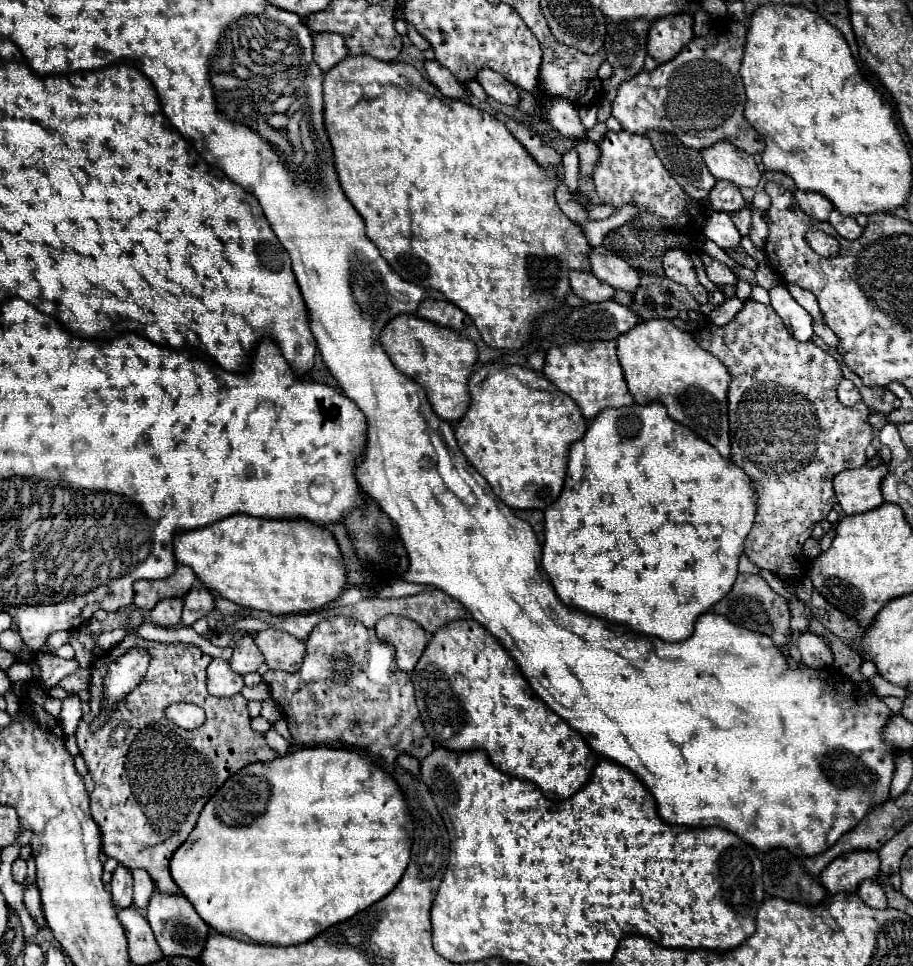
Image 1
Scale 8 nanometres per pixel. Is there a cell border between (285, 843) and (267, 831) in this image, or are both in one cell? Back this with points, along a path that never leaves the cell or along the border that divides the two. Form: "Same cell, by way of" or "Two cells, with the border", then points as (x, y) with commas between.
Same cell, by way of (275, 841)

